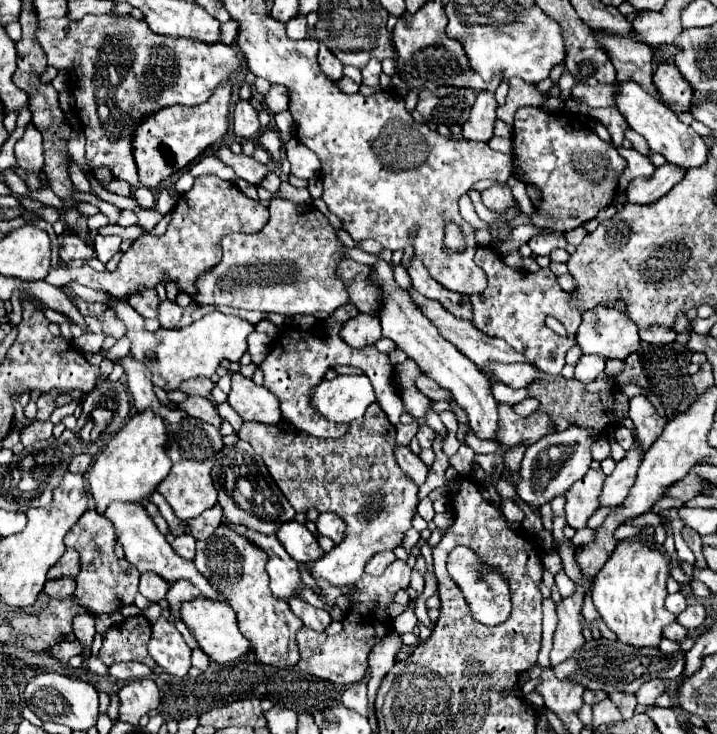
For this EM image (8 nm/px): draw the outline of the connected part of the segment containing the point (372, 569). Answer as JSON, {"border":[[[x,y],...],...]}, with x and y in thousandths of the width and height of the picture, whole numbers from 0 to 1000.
{"border":[[[527,752],[527,755],[513,766],[510,779],[519,782],[519,785],[530,785],[530,782],[533,782],[550,763],[552,763],[550,752]]]}

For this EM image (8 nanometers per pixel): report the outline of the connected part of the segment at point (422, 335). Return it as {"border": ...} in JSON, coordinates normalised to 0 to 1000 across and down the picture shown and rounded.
{"border":[[[527,354],[524,362],[519,362],[519,384],[530,387],[536,398],[536,425],[530,425],[533,452],[538,460],[544,460],[558,477],[575,488],[597,515],[608,518],[619,531],[625,531],[633,542],[633,548],[647,556],[656,567],[656,583],[669,599],[695,599],[695,548],[686,540],[683,520],[669,507],[669,501],[653,490],[647,482],[639,480],[633,469],[619,463],[608,444],[575,414],[575,406],[569,398],[563,398],[547,379],[547,368],[536,354]]]}

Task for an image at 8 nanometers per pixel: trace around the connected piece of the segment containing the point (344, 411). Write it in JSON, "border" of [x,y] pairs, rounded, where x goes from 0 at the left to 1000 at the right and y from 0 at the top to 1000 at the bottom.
{"border":[[[469,512],[466,518],[449,518],[449,523],[441,526],[435,534],[435,550],[438,556],[452,564],[463,575],[483,575],[488,578],[497,569],[505,569],[510,556],[522,548],[522,529],[513,518],[513,512]]]}

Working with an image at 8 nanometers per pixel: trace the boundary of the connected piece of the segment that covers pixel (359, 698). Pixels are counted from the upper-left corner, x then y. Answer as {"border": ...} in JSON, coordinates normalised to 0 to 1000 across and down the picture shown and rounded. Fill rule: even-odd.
{"border":[[[505,926],[502,932],[485,935],[483,943],[477,946],[480,962],[497,967],[505,975],[513,975],[513,948],[510,948],[510,929]]]}

